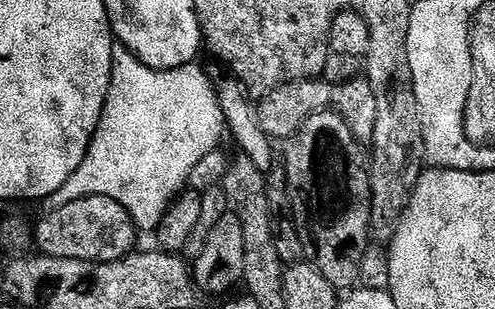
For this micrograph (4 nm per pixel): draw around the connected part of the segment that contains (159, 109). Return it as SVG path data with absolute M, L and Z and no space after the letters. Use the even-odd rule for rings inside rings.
M114 50L111 85L105 98L105 113L93 135L89 152L83 157L79 169L75 169L72 177L57 192L56 202L62 205L92 195L113 198L115 203L123 205L131 215L138 230L149 235L154 234L166 209L184 188L196 165L199 165L199 161L207 153L220 148L220 141L227 133L226 110L221 107L212 83L198 65L192 62L175 70L153 71L138 62L130 51Z

